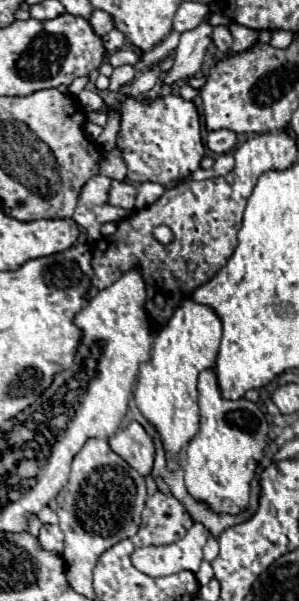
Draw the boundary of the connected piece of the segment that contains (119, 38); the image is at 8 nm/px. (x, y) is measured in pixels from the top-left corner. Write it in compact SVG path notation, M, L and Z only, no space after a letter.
M112 29L110 33L106 33L106 35L104 35L104 47L106 47L106 51L122 49L124 45L126 45L126 39L124 39L124 33L122 33L122 31Z

